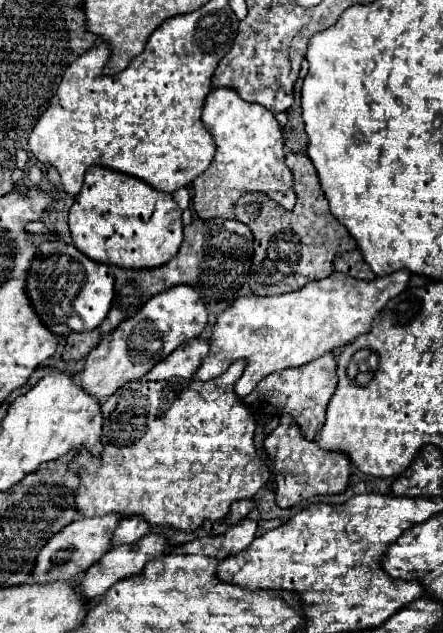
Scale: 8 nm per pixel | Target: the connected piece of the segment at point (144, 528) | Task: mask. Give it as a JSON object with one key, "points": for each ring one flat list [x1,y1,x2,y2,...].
{"points":[[130,516,124,518,120,522,120,526,114,532,112,538,112,546,120,546,120,544,134,544,136,540,144,538,144,534,150,532,150,524,142,518,142,516]]}

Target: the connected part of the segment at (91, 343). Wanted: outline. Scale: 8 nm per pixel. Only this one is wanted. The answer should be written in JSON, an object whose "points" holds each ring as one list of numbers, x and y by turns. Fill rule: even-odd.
{"points":[[90,330,90,332,70,332,66,336,66,348,62,358,64,360,80,360,84,358,96,344,100,342,100,332]]}

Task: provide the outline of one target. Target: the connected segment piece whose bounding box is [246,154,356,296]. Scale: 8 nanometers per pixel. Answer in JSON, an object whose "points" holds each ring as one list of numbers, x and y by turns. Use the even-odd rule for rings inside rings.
{"points":[[286,154,286,164,294,174,294,182,296,182,296,206,292,210,282,208,280,204,272,202,272,200,258,200,258,216,246,216,246,224,250,226,252,234,254,234,254,260,252,260,252,268,250,268,250,290,256,294,282,294,282,292,292,292,292,290,300,290,304,284,312,282,312,280,320,280,326,278,334,272,334,256,336,250,338,252,348,252,356,248,356,240,350,236,348,228,344,224,340,224,330,208,328,208,328,200,322,192,318,174,314,170,314,164,310,160,308,154]]}

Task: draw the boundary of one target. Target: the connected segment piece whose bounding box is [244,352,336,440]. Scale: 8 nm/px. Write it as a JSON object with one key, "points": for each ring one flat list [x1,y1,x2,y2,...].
{"points":[[328,352,328,356,320,356,300,368,288,368,288,372,274,372,272,376,266,376,254,392,250,392,244,398,244,404,254,414,292,414,298,422,302,436,308,440,316,440,320,434,320,428,326,420,326,408,328,400,332,398,332,392,336,390,336,356]]}

